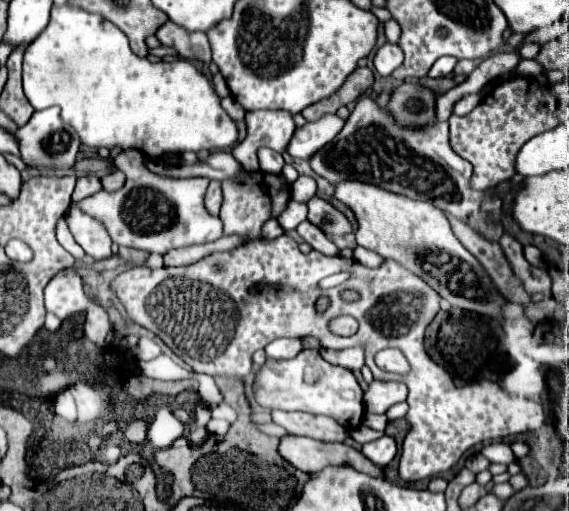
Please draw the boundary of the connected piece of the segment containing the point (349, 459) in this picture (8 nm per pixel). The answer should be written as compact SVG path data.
M285 436L279 444L279 454L295 468L317 474L327 466L351 466L357 472L373 478L383 478L383 468L369 462L359 450L347 444L327 444L305 436Z

